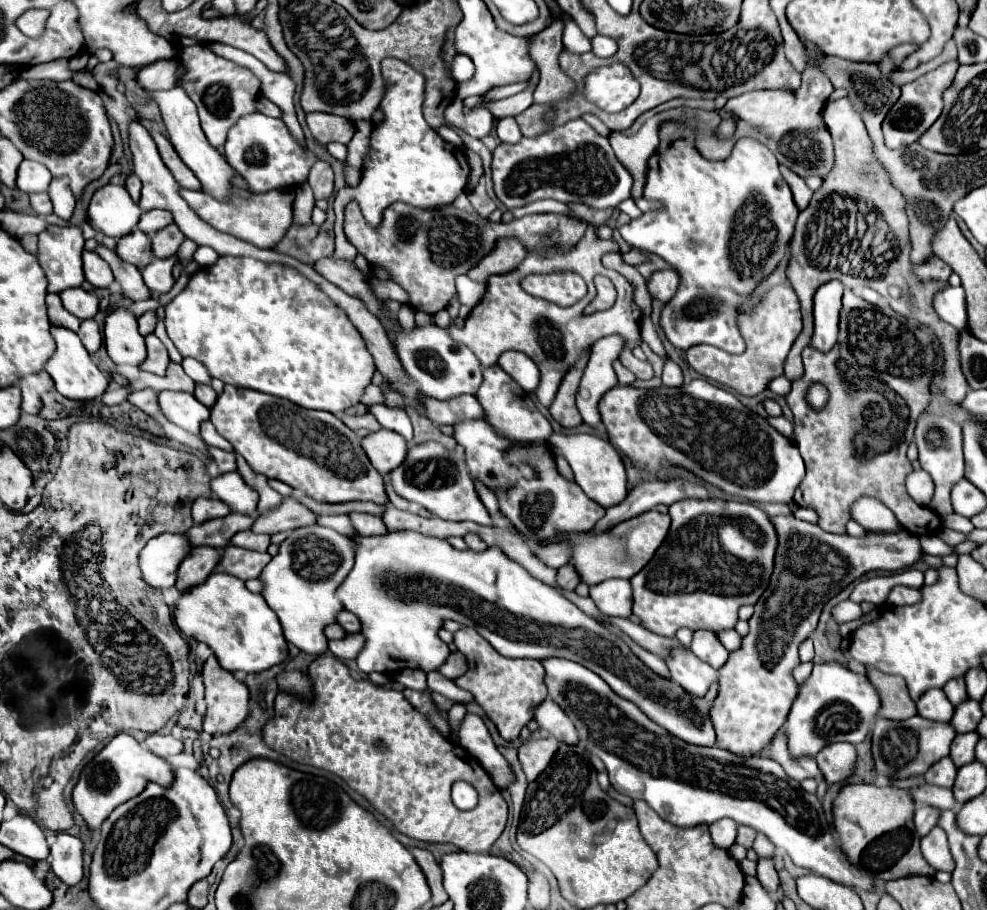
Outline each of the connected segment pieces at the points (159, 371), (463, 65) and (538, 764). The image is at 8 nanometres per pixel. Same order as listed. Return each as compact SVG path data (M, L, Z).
M153 333L145 337L145 343L147 343L147 359L141 363L141 369L155 375L165 375L169 365L169 355L165 345Z
M455 55L453 59L453 78L456 82L465 82L475 75L475 65L467 55Z
M555 737L547 739L529 739L519 747L519 761L529 781L539 777L539 773L551 763L559 741Z

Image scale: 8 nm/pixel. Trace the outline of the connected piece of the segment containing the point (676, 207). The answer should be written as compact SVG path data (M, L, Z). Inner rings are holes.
M665 123L661 127L661 145L649 159L645 199L659 201L663 209L647 211L639 219L619 229L621 237L637 249L657 253L671 263L680 276L680 285L675 297L661 311L661 327L665 337L679 349L693 345L713 345L727 353L739 355L745 351L745 341L737 329L735 317L739 305L763 281L785 257L799 209L793 203L789 185L779 173L775 155L757 139L739 139L741 145L725 161L707 161L693 145L693 133L679 123Z

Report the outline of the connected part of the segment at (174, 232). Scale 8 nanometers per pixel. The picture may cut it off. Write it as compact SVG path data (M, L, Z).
M167 225L167 227L159 229L159 231L153 235L153 239L151 239L153 257L157 257L157 259L167 259L167 257L175 255L183 239L185 239L183 233L181 233L175 225Z

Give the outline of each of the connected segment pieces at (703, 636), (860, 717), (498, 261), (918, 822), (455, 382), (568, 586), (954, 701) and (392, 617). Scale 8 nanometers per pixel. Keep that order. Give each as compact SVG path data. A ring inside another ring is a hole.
M695 631L689 649L701 661L709 663L715 669L719 669L727 661L727 657L729 657L729 651L723 647L723 643L719 641L719 637L713 631Z
M815 663L811 677L801 685L797 699L789 711L783 733L791 759L815 757L833 741L861 743L869 731L869 723L877 717L879 697L867 677L855 675L839 663Z
M501 239L501 243L497 243L495 251L491 251L491 255L483 257L483 261L479 265L475 265L467 275L477 281L477 283L487 283L491 275L505 275L515 271L521 261L525 259L525 251L521 247L521 243L517 239Z
M927 805L917 807L915 817L913 817L917 835L919 835L919 837L925 837L925 835L931 831L931 827L935 827L935 819L937 819L937 817L939 817L939 809L927 807Z
M435 323L421 327L421 329L415 327L411 333L399 331L397 333L397 353L399 353L403 369L409 373L417 389L423 395L429 395L435 399L451 399L463 393L473 395L479 389L479 383L483 381L481 377L483 367L479 367L479 361L475 359L475 355L461 343L453 341L447 329L441 329Z
M571 565L557 569L557 587L565 591L573 591L579 583L579 575L575 575L575 569Z
M951 679L951 681L943 687L943 691L945 691L947 699L951 701L951 705L955 705L955 707L957 707L959 703L967 701L967 691L965 691L963 679Z
M393 531L381 537L355 537L357 553L355 553L355 567L347 575L347 579L339 585L337 597L343 607L355 613L361 621L361 633L367 637L363 651L357 655L357 665L363 673L393 673L401 669L423 669L433 671L435 667L447 661L447 644L437 639L439 625L445 620L456 621L463 626L471 626L484 637L496 651L510 658L529 658L543 661L549 657L569 659L581 663L583 667L595 671L617 695L625 697L627 701L635 703L647 717L667 729L671 735L701 747L715 745L715 731L709 719L709 701L695 699L687 695L675 681L657 677L645 665L641 669L641 661L631 653L627 643L609 629L603 627L597 619L583 613L575 607L567 597L563 597L555 587L535 579L527 569L519 563L509 559L499 547L489 547L483 553L473 551L457 551L447 541L425 537L415 531ZM482 625L493 625L493 631Z

